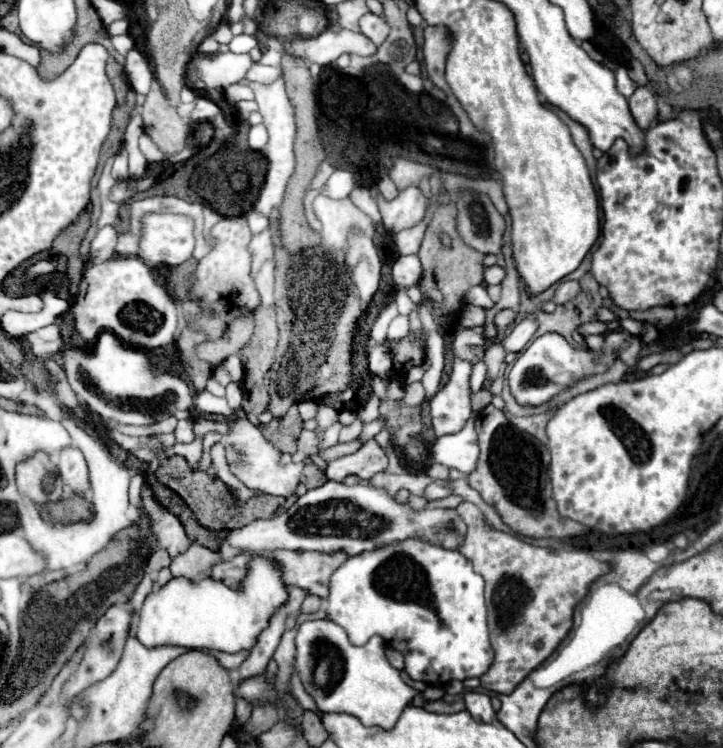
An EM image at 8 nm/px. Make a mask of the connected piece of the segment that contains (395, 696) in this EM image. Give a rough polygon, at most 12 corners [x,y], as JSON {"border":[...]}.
{"border":[[306,621],[296,673],[322,713],[388,731],[418,691],[384,639]]}

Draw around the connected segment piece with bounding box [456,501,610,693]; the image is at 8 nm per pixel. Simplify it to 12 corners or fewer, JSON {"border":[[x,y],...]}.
{"border":[[486,527],[460,551],[486,581],[494,663],[510,693],[572,629],[610,563]]}

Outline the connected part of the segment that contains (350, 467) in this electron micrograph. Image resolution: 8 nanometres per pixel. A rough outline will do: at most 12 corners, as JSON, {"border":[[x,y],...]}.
{"border":[[374,439],[356,453],[328,461],[324,475],[360,481],[384,471],[386,453]]}

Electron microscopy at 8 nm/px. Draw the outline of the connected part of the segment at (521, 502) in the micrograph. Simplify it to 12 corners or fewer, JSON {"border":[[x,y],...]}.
{"border":[[488,405],[470,485],[524,537],[588,527],[552,499],[550,451]]}

